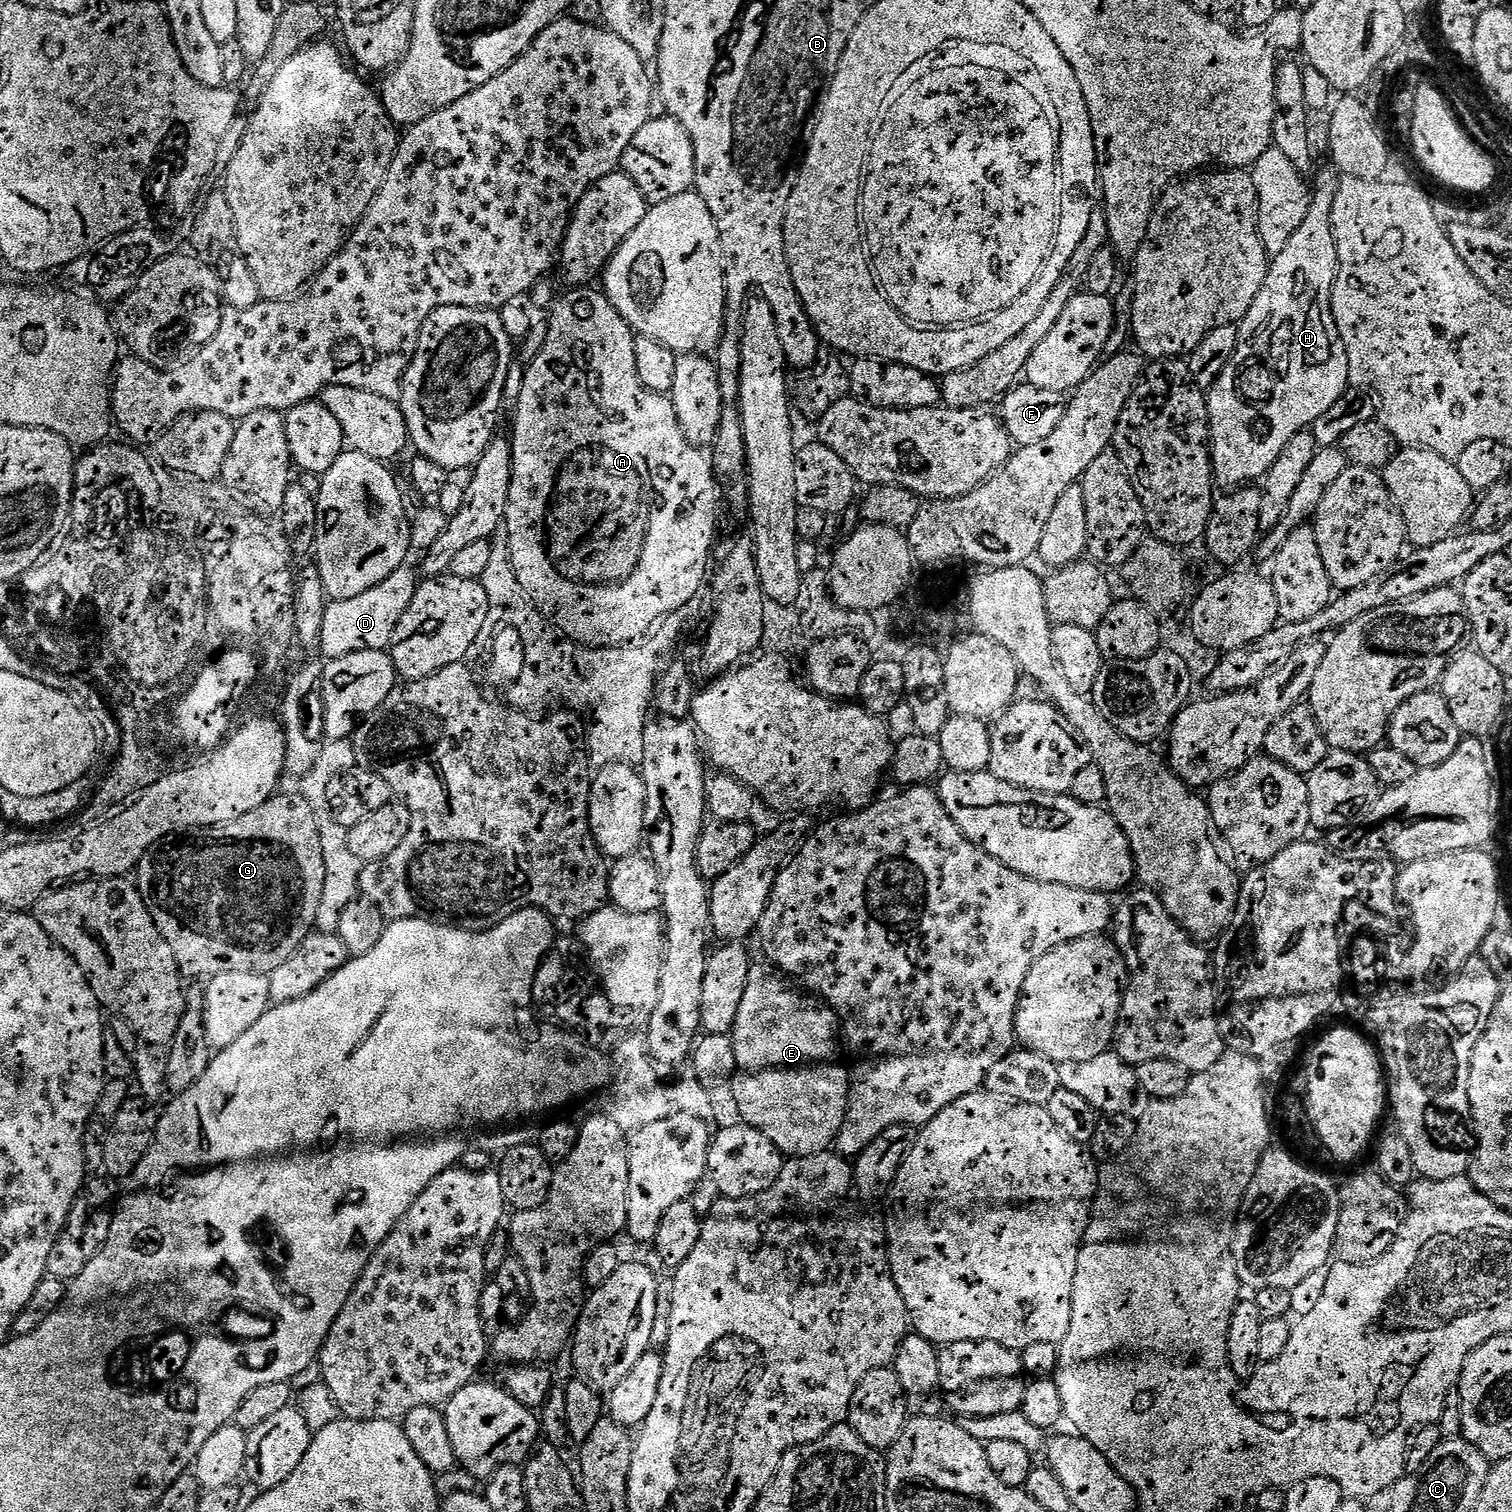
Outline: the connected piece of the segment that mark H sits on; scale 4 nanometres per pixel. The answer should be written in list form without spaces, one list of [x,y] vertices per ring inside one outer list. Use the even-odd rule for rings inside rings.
[[[1328,168],[1317,174],[1316,181],[1311,181],[1310,199],[1302,226],[1294,230],[1294,238],[1286,242],[1285,248],[1271,257],[1266,282],[1262,282],[1262,290],[1258,290],[1258,298],[1254,298],[1254,306],[1250,306],[1238,325],[1240,333],[1234,358],[1226,370],[1222,370],[1215,384],[1207,389],[1212,470],[1219,483],[1221,480],[1224,484],[1244,486],[1264,478],[1290,440],[1299,432],[1311,429],[1315,421],[1343,398],[1350,387],[1346,348],[1332,313],[1332,287],[1336,273],[1340,271],[1332,211],[1342,176],[1339,171]]]

